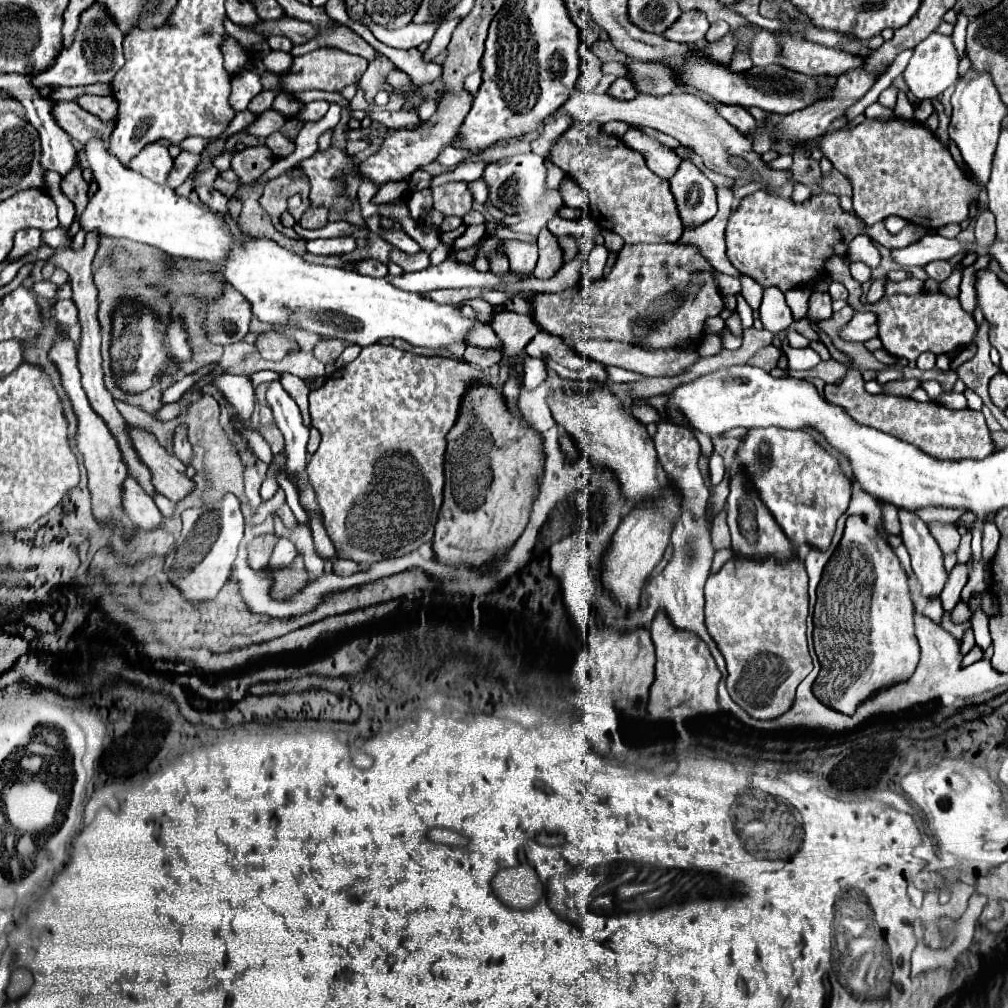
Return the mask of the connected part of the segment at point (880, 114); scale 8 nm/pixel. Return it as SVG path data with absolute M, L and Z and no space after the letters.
M874 103L874 105L870 105L868 109L866 109L866 113L864 113L868 119L892 119L892 111L890 109L886 109L886 107L880 107L878 103Z

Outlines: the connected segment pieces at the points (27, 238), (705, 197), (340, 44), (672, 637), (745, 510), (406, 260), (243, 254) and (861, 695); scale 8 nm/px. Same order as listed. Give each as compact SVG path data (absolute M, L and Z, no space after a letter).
M22 229L14 237L14 247L10 251L10 259L20 259L32 251L36 251L42 245L42 231L40 229Z
M682 159L670 187L684 225L702 225L716 215L716 187L690 159Z
M338 23L338 27L332 29L332 33L324 33L324 37L314 37L312 41L306 41L304 45L293 46L292 55L294 57L304 55L318 47L336 47L336 49L366 57L368 61L374 59L374 49L356 31L352 31L348 25L342 25L342 23Z
M658 611L652 625L652 641L656 647L656 679L650 689L648 699L648 713L652 721L660 719L688 719L698 713L716 713L718 711L718 695L716 687L720 681L720 671L716 667L716 661L694 633L686 633L682 629L676 629L666 613Z
M740 469L734 471L734 475L730 477L730 495L726 501L726 509L728 509L728 527L732 533L734 555L774 557L778 561L786 561L788 557L792 557L794 545L788 541L788 537L784 537L784 531L780 529L780 525L772 521L772 513L768 513L768 509L764 509L764 503L760 501L760 493L756 493L756 489L748 485L748 477L744 477Z
M396 247L390 251L390 261L398 263L404 271L420 271L420 269L426 269L430 265L430 257L426 251L418 251L414 255L408 255Z
M90 139L84 145L86 159L98 183L98 191L90 197L88 207L80 217L80 225L86 231L98 229L100 235L108 237L124 237L138 243L152 245L172 257L188 257L188 259L202 259L216 267L220 267L222 275L230 285L234 285L250 303L254 317L262 323L274 327L296 327L300 331L316 333L320 337L336 337L356 345L372 345L384 337L400 337L418 347L446 347L454 341L464 341L466 331L474 325L474 321L464 319L460 311L452 305L438 305L434 301L422 299L418 293L408 293L392 287L386 279L364 277L356 271L346 271L340 267L326 267L326 265L312 265L304 261L304 257L280 247L276 241L268 237L252 237L252 235L234 235L226 217L204 211L200 205L192 203L188 197L176 195L174 189L168 185L156 185L148 181L144 175L134 173L130 167L120 165L116 157L108 155L108 145L102 139Z
M850 515L818 589L814 649L822 671L814 681L814 695L828 707L852 715L864 699L908 679L916 669L918 641L914 637L908 575L880 529L868 525L860 515Z

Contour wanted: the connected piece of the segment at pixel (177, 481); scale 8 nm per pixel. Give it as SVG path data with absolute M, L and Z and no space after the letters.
M126 425L126 429L136 455L140 461L144 461L144 465L148 465L152 473L152 485L156 485L156 491L160 491L170 501L186 497L194 487L194 483L184 477L186 465L180 459L174 459L164 447L160 447L158 439L150 431L132 425Z

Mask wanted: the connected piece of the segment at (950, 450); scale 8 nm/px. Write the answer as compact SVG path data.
M848 371L840 385L826 385L824 397L844 407L860 425L870 425L874 429L890 433L940 459L984 459L994 451L992 431L988 429L982 411L974 411L968 407L954 411L934 401L920 403L912 397L896 397L884 393L870 395L864 389L860 371Z

